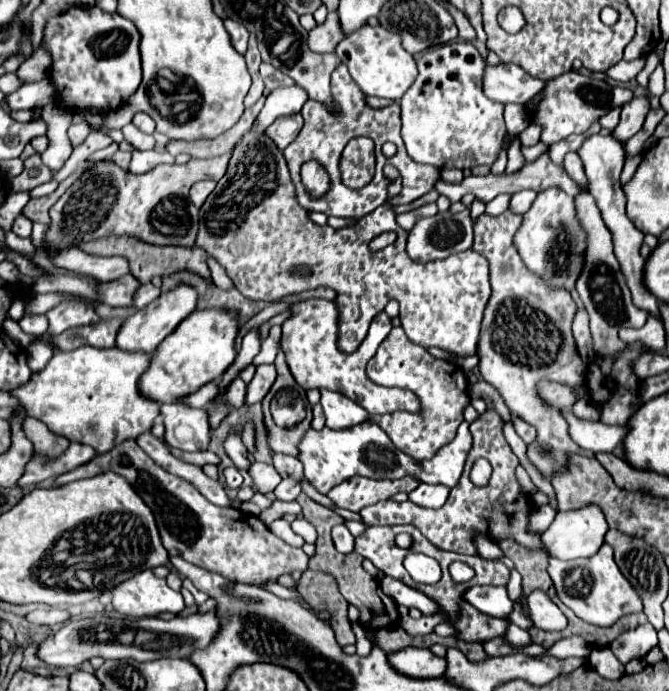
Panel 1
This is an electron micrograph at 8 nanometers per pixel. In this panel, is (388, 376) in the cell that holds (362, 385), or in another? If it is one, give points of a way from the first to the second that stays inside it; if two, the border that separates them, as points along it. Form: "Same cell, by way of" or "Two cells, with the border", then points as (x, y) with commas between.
Two cells, with the border (419, 402), (419, 398), (412, 391), (379, 386), (368, 378), (368, 362), (376, 355), (377, 349), (388, 337)

